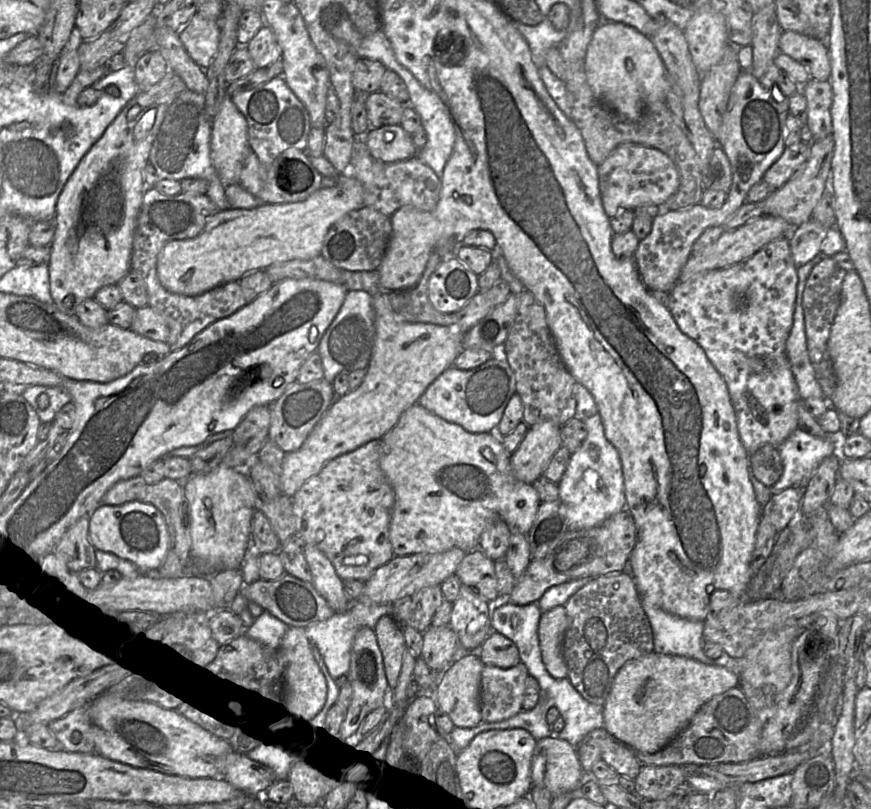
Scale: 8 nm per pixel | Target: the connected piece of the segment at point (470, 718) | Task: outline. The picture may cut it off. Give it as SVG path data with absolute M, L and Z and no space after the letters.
M478 651L461 653L440 677L436 691L436 704L450 717L455 727L471 728L482 721L480 689L483 667Z

